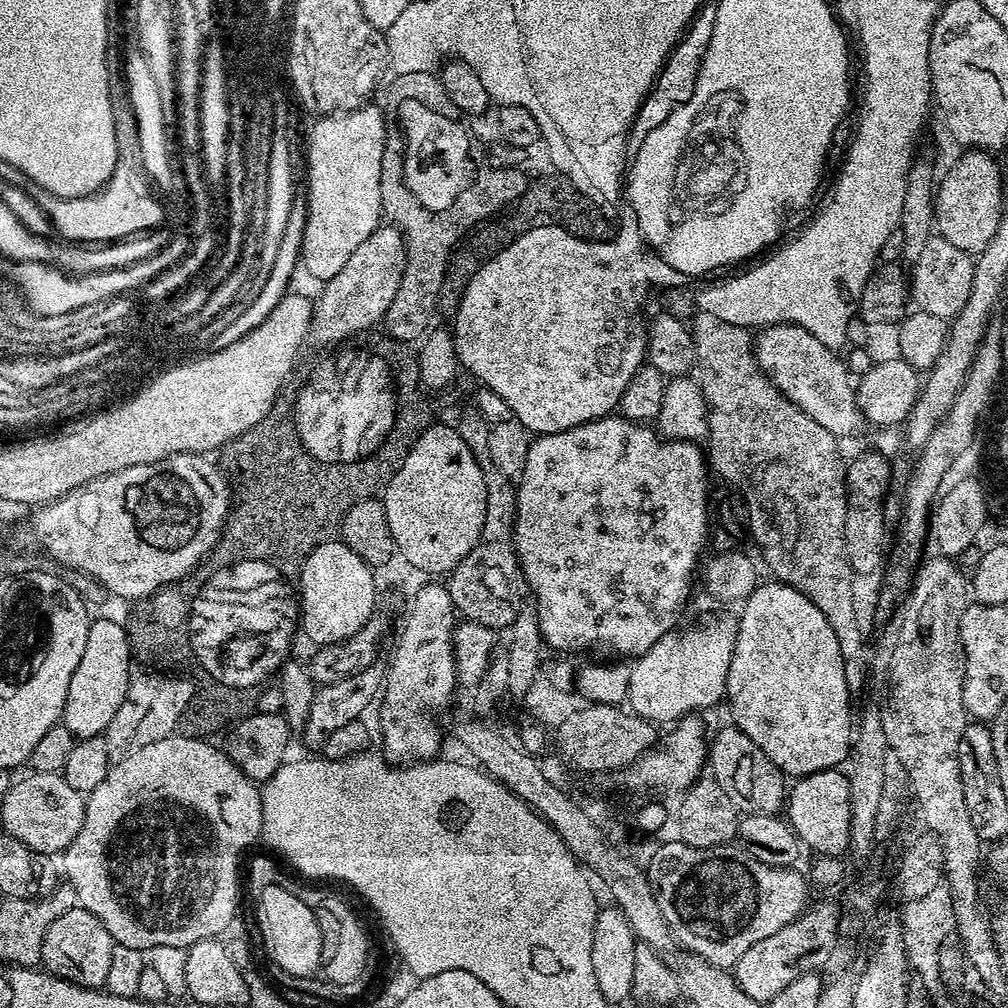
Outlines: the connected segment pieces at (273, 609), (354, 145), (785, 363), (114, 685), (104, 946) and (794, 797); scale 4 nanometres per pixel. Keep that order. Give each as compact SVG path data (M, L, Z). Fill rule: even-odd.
M239 560L229 568L220 568L205 584L201 583L192 600L192 616L188 619L188 635L193 644L222 647L238 638L236 632L260 632L260 628L276 628L276 640L290 648L294 644L294 634L298 632L298 600L294 588L280 572L264 561Z
M369 102L353 112L324 114L306 136L308 217L300 260L315 277L334 278L381 223L379 176L386 141L384 116Z
M797 324L765 327L755 339L754 351L760 368L772 384L820 426L838 438L844 438L865 425L845 361L804 327Z
M93 619L88 625L82 662L78 662L78 670L74 670L74 678L70 678L70 690L66 690L66 706L62 717L66 730L70 730L77 740L107 733L110 718L118 714L118 706L122 706L126 698L130 683L128 660L130 662L130 649L124 628L118 626L118 622Z
M74 907L66 910L54 922L50 922L50 930L46 930L46 938L42 938L42 954L40 964L43 971L60 976L72 984L81 984L83 988L103 989L109 977L110 962L116 941L106 930L106 926L90 910Z
M827 768L825 772L799 777L793 784L786 796L786 819L796 839L805 849L813 848L813 853L843 857L849 851L851 838L849 777L843 771Z

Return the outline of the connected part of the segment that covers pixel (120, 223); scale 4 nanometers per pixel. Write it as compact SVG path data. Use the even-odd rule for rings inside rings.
M120 174L112 177L99 192L90 196L60 199L50 193L40 190L34 199L48 216L51 231L62 241L67 242L119 242L137 234L147 233L157 217L160 208L150 202L150 198L134 198L132 188L128 188L128 180L120 180ZM98 240L98 241L92 241Z

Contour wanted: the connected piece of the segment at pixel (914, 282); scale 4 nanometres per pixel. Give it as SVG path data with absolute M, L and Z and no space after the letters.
M934 234L926 246L922 246L922 254L918 254L910 268L910 296L915 307L926 314L934 314L945 322L951 321L962 310L962 306L966 306L966 298L970 298L975 270L976 261L970 253L958 250L958 246Z

